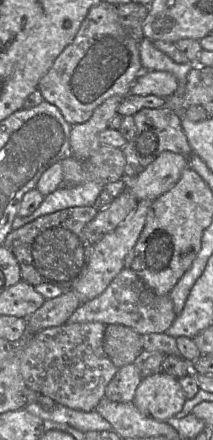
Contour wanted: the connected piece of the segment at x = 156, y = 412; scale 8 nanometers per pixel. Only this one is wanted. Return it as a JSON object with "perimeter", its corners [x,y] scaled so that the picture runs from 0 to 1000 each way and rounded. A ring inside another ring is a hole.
{"perimeter":[[[742,848],[662,864],[620,914],[671,943],[793,957],[854,932],[873,909],[831,861]]]}

